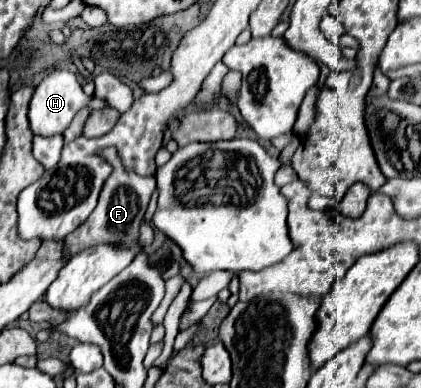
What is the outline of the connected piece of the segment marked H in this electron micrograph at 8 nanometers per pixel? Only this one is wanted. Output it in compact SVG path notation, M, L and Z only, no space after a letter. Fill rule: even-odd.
M53 70L35 88L35 94L31 98L31 104L29 104L31 130L33 130L33 134L41 134L41 136L63 134L63 130L71 124L73 116L85 106L89 106L92 109L101 109L107 107L107 103L104 100L95 98L95 96L87 96L83 92L81 84L77 82L77 76L73 72L69 72L69 70Z

